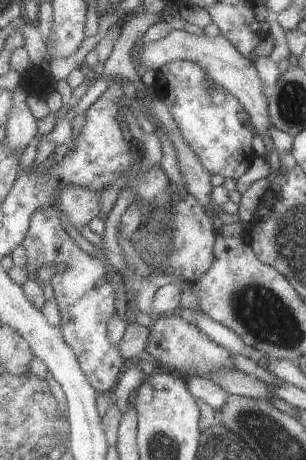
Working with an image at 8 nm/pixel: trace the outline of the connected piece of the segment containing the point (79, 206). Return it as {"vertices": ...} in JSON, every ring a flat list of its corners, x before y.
{"vertices":[[68,186,61,191,59,209,70,224,80,231,96,218,99,194,85,187]]}

